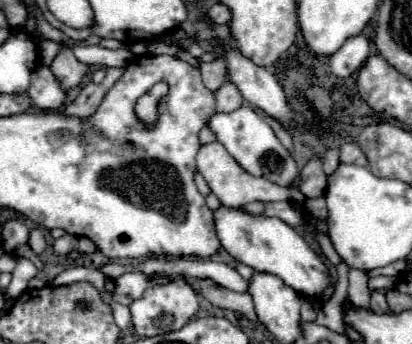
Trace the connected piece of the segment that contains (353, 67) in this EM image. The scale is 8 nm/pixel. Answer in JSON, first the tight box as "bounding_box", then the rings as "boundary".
{"bounding_box":[330,34,370,78],"boundary":[[[364,34],[348,38],[344,46],[330,58],[332,72],[340,78],[348,78],[364,64],[364,60],[368,58],[368,48],[370,48],[370,42]]]}

